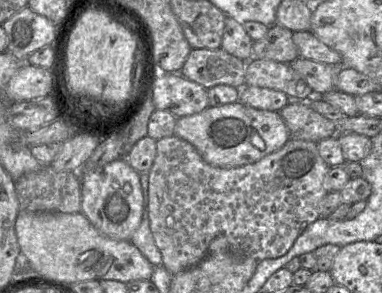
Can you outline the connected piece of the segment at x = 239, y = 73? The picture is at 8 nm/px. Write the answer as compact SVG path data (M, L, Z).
M222 48L192 49L181 69L181 74L206 89L216 85L230 85L237 89L247 86L243 61Z

